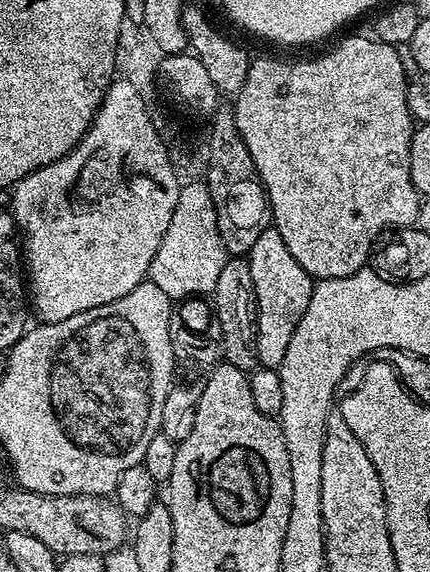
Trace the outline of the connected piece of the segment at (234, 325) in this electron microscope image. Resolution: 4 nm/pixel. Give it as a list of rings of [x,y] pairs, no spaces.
[[[245,256],[226,257],[223,272],[219,272],[219,280],[215,280],[215,288],[211,295],[215,307],[215,326],[221,329],[219,350],[224,361],[235,364],[235,368],[252,372],[258,369],[257,360],[257,298],[253,294],[253,281],[249,259]]]

